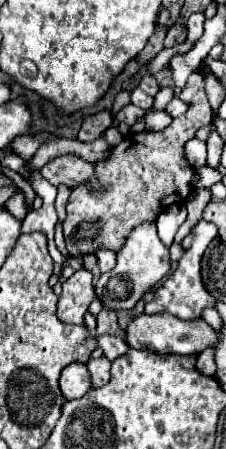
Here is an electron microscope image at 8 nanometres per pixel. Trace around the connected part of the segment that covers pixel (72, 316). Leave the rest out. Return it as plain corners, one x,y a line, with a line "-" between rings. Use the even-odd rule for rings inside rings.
89,270
75,272
69,280
63,282
63,292
57,302
57,316
67,324
83,324
83,314
87,306
95,300
93,276

